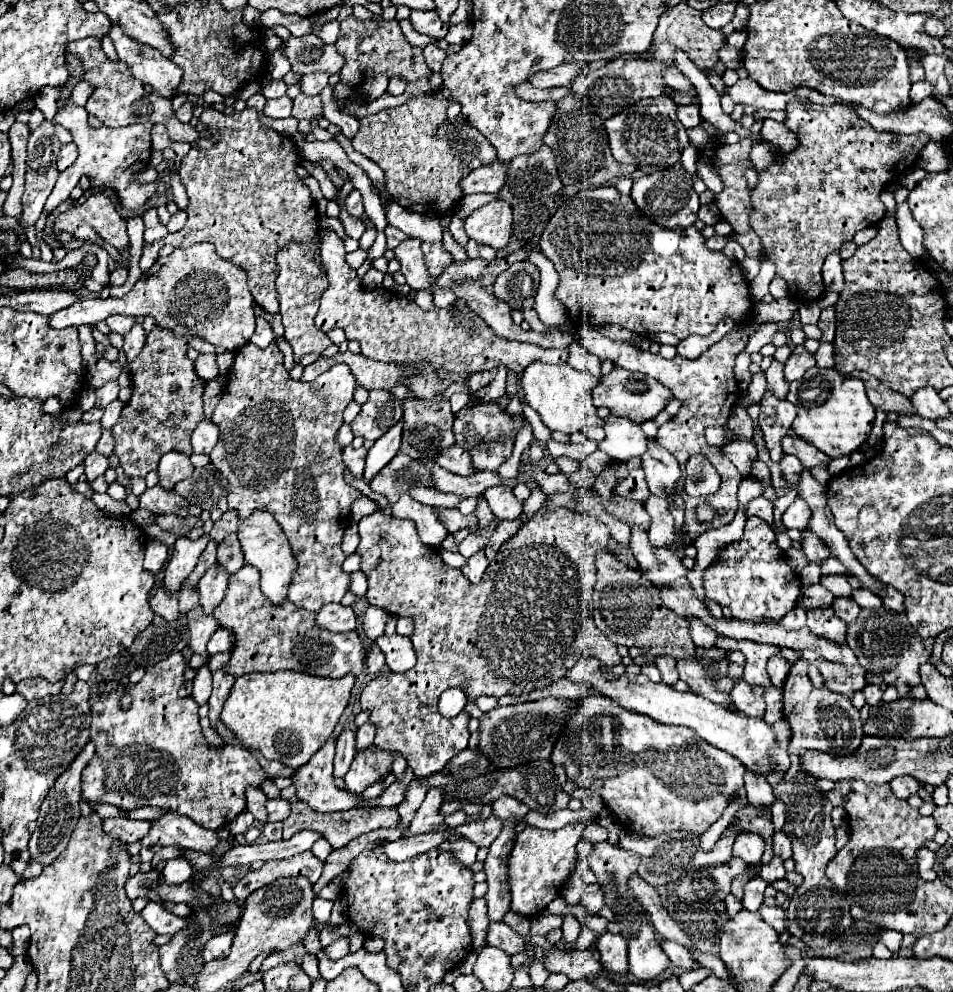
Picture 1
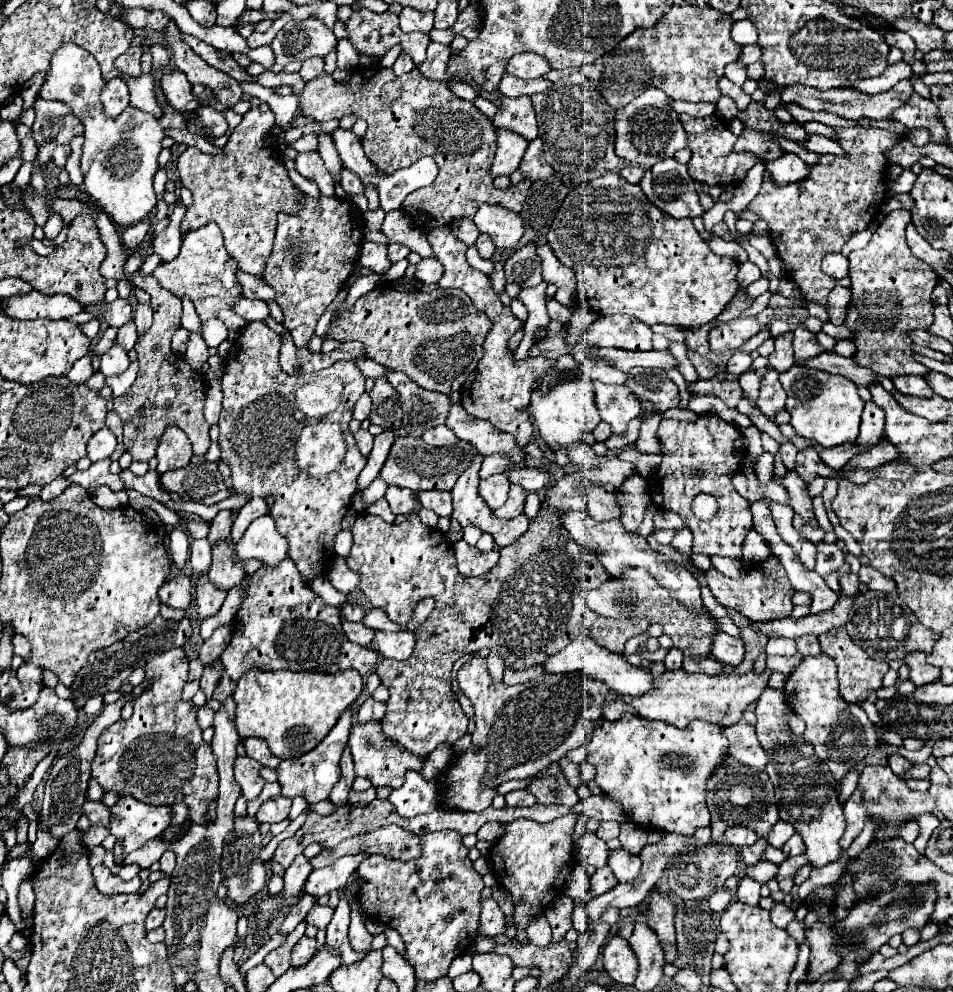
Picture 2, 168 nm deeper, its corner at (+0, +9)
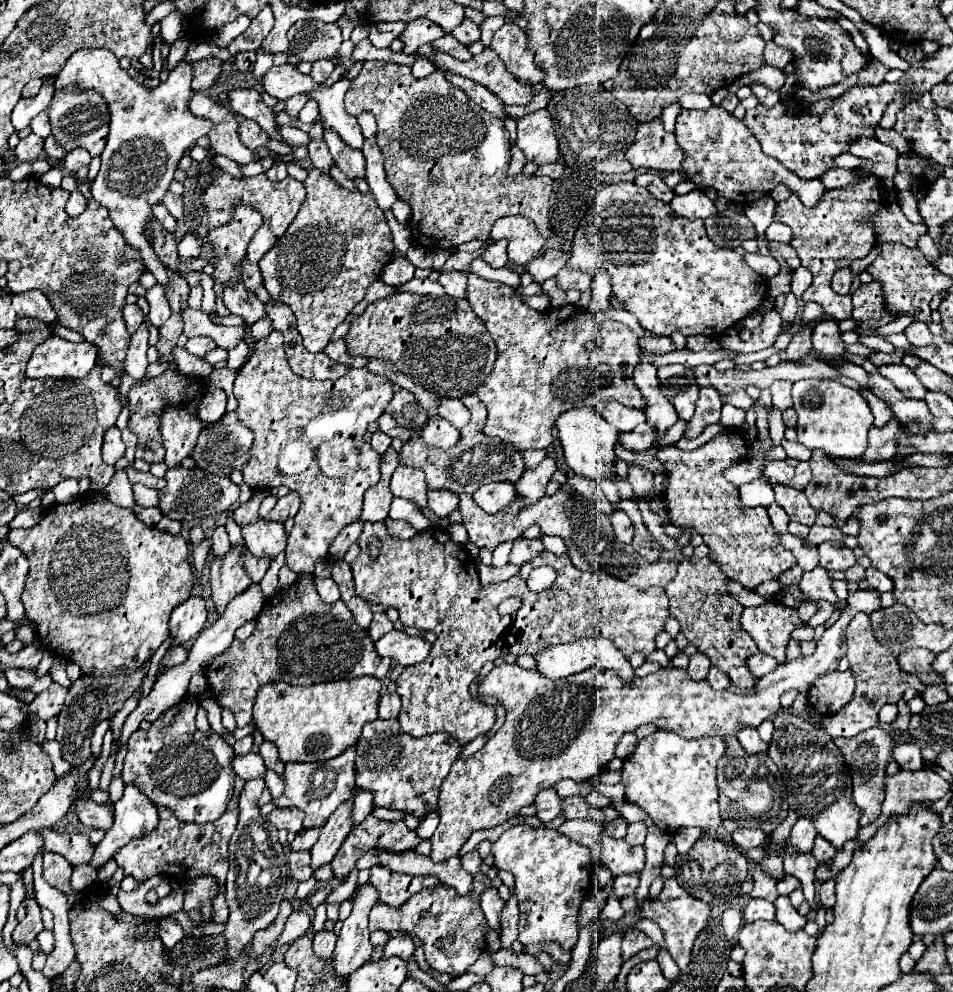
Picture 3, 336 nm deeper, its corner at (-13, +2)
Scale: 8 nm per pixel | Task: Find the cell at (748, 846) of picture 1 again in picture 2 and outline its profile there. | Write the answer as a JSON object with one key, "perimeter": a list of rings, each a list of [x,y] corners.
{"perimeter":[[[731,827],[725,831],[725,841],[735,847],[735,849],[741,849],[741,847],[749,847],[757,841],[757,833],[753,833],[753,829],[745,829],[745,827]]]}

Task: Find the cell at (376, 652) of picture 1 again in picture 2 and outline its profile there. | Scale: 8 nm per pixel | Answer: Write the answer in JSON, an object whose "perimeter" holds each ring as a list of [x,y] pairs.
{"perimeter":[[[343,621],[343,631],[347,635],[349,641],[361,645],[361,647],[371,647],[373,645],[373,631],[367,629],[363,623],[349,623],[349,621]]]}

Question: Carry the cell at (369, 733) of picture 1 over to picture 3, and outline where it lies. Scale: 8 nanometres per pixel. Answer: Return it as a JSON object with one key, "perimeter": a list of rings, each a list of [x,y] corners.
{"perimeter":[[[382,694],[380,696],[378,718],[382,718],[382,720],[396,718],[398,712],[400,712],[400,696],[398,694]]]}

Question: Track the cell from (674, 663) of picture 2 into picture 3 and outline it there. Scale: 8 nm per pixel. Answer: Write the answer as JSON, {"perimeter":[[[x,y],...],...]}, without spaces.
{"perimeter":[[[696,652],[694,656],[690,656],[690,666],[688,666],[688,674],[694,678],[694,680],[706,680],[708,676],[708,670],[710,670],[710,658],[702,652]]]}

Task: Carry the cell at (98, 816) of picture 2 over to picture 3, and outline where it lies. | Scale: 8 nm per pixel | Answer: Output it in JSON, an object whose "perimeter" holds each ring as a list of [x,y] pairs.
{"perimeter":[[[78,800],[76,802],[76,816],[84,826],[110,830],[114,822],[114,812],[108,804],[96,804],[94,800]]]}

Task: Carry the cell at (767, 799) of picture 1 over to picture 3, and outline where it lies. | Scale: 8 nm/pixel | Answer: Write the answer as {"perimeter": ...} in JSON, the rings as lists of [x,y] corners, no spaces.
{"perimeter":[[[742,728],[742,732],[738,732],[738,740],[746,748],[748,754],[758,754],[758,752],[768,750],[768,744],[760,738],[756,728]]]}

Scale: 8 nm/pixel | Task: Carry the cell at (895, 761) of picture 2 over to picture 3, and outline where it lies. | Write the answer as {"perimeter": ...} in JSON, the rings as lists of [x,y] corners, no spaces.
{"perimeter":[[[902,742],[902,744],[896,744],[894,746],[894,752],[892,752],[892,758],[904,770],[916,772],[916,770],[922,770],[924,768],[924,762],[922,762],[922,756],[920,756],[920,744],[918,742]]]}

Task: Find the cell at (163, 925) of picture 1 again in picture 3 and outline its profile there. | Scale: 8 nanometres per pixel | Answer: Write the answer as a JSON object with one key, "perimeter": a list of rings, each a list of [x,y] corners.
{"perimeter":[[[164,918],[158,924],[156,938],[164,944],[164,948],[174,948],[184,938],[184,930],[174,918]]]}

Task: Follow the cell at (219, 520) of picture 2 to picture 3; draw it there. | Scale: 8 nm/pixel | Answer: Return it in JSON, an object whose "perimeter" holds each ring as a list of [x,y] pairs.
{"perimeter":[[[254,490],[252,498],[246,502],[246,504],[240,504],[236,510],[234,510],[234,518],[240,526],[244,524],[252,524],[258,520],[258,508],[262,504],[262,500],[268,496],[270,492],[268,490]]]}

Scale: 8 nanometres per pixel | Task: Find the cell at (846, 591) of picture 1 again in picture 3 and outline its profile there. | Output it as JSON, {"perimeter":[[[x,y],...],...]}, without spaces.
{"perimeter":[[[824,542],[818,546],[820,566],[826,570],[848,570],[856,564],[856,556],[842,542]]]}

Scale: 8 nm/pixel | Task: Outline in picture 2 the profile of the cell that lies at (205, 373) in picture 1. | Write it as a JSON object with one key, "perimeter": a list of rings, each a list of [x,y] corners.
{"perimeter":[[[191,335],[189,343],[187,343],[187,353],[185,353],[185,361],[199,373],[205,373],[209,369],[207,365],[207,359],[209,359],[209,347],[207,343],[203,341],[201,335]]]}

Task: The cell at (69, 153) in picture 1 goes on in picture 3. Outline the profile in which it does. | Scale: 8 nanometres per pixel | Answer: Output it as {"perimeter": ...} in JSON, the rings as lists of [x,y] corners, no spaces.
{"perimeter":[[[76,148],[76,150],[68,152],[68,156],[64,158],[64,170],[74,174],[78,168],[82,168],[82,166],[88,166],[88,164],[90,164],[90,160],[92,160],[90,152],[86,152],[84,148]]]}

